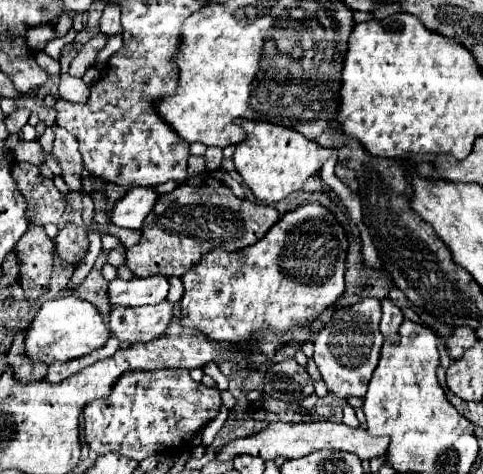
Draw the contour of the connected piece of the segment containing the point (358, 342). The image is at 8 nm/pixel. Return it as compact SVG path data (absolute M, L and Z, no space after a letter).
M361 299L349 307L335 309L333 315L327 319L325 327L317 333L313 345L315 355L313 361L327 383L329 391L337 397L349 399L359 397L363 399L367 393L369 379L377 367L379 351L383 345L383 335L379 333L379 319L381 319L381 301L379 299Z

